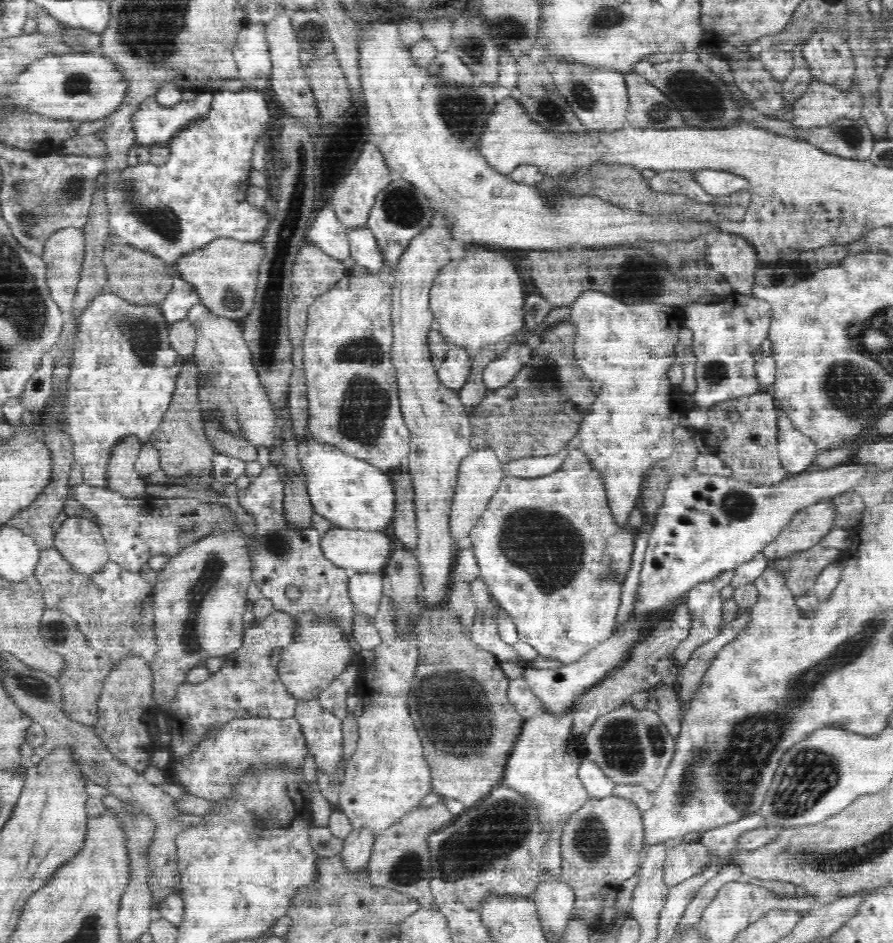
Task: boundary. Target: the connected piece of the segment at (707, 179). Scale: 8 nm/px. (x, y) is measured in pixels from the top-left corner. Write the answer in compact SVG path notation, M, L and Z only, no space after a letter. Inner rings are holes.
M710 168L690 170L692 179L700 185L708 194L730 194L736 190L747 190L747 182L744 178Z

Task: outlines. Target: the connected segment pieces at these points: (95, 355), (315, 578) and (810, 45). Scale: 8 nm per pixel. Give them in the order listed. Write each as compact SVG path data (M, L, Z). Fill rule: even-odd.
M108 291L97 296L84 311L75 342L75 351L67 384L67 431L73 442L73 455L83 471L86 485L108 488L108 466L112 452L128 437L136 437L140 446L158 430L176 390L179 372L185 360L179 358L168 338L168 328L154 305L133 305Z
M269 465L256 478L250 478L246 487L241 487L237 491L239 503L247 508L250 515L256 517L258 525L253 581L262 589L264 597L272 600L276 611L304 610L305 607L328 610L335 614L339 619L339 625L349 633L353 630L353 622L358 612L351 599L351 573L337 567L325 557L321 547L322 536L318 531L311 528L294 532L287 528L282 511L285 486L281 472L276 466ZM290 586L300 590L300 598L296 601L286 596L286 588Z
M816 32L800 49L813 79L828 88L851 93L856 89L855 58L849 46L836 38L835 34Z

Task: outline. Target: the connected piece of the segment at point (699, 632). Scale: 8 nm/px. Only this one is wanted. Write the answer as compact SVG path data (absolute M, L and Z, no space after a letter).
M724 571L717 574L712 580L701 582L694 586L684 599L686 610L688 611L688 634L680 642L673 654L674 664L682 668L692 658L693 652L705 642L712 640L720 634L725 620L723 619L723 601L721 600L721 590L730 585L733 571Z

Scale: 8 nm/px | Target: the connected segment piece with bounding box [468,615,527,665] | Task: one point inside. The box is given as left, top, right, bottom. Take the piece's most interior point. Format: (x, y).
(484, 632)

